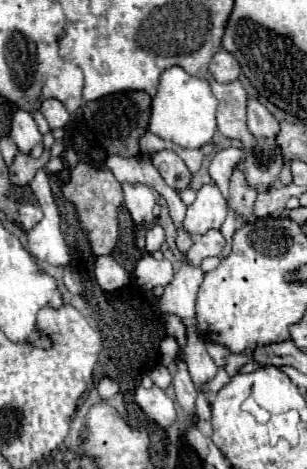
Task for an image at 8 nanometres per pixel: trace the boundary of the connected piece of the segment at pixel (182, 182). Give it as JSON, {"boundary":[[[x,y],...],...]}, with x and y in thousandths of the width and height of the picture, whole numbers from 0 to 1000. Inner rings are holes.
{"boundary":[[[518,320],[518,324],[498,324],[485,337],[492,337],[492,350],[511,358],[511,367],[524,371],[524,380],[570,409],[596,409],[603,401],[616,401],[622,367],[564,320]]]}

